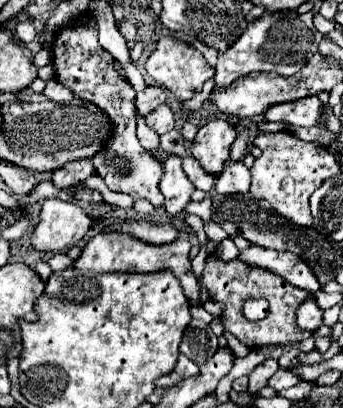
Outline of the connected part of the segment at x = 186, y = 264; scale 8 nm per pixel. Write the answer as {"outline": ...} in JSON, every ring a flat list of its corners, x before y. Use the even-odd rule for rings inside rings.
{"outline":[[99,232,97,236,93,236,87,242,81,256,77,260,73,260,71,268,93,270,93,272,157,272,157,270,169,268,179,278,179,282,185,290,185,296,191,302,197,302,199,300,199,284,191,272,189,250,191,250,191,244,185,236,179,236,171,244,149,246,149,244,143,244,141,240,137,240,133,236,127,236,127,234,103,234,103,232]]}

